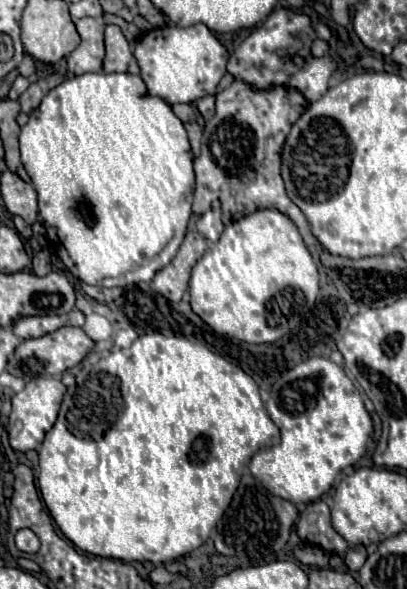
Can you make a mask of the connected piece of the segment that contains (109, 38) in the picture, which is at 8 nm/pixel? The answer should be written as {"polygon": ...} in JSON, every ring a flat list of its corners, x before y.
{"polygon":[[117,26,105,28,105,46,107,46,107,56,103,60,103,72,107,72,107,74,111,74,111,72,139,74,137,60,133,58,133,52]]}

